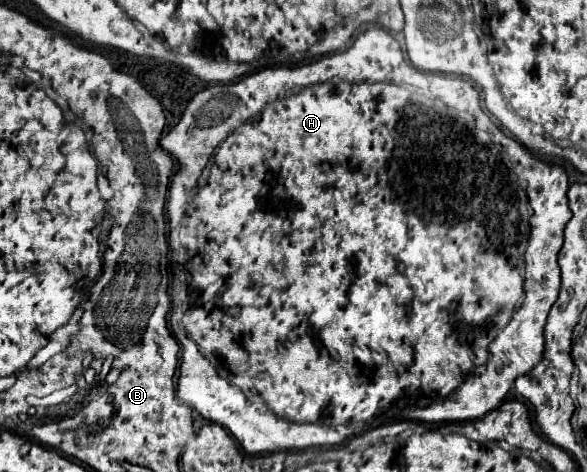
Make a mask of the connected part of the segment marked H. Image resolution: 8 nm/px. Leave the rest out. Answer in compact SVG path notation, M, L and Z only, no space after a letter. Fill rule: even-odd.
M375 25L363 31L353 41L353 45L343 53L323 55L311 63L297 67L265 67L237 83L209 85L189 101L181 121L161 139L161 147L167 153L171 153L179 163L179 169L171 179L166 203L169 222L168 243L171 252L171 269L173 269L171 301L177 303L181 311L185 311L181 319L183 325L173 324L171 314L169 320L173 335L181 347L177 397L183 403L191 405L193 409L197 409L205 419L227 427L233 433L233 437L239 441L243 451L249 455L265 453L265 451L301 451L309 447L343 445L353 435L353 427L349 427L349 423L371 423L377 417L381 417L379 421L383 423L383 415L387 419L385 425L399 421L415 421L415 419L427 423L471 421L483 417L487 411L493 411L511 389L515 377L529 373L543 357L545 319L559 295L557 253L563 245L563 229L571 219L571 211L567 207L567 189L569 189L567 173L559 165L535 159L535 155L529 153L525 146L504 135L481 109L479 90L472 81L459 75L417 71L409 59L407 43L400 42L395 41L389 35L389 31ZM295 87L299 89L303 87L303 91L295 91L295 95L285 95L289 89ZM431 151L433 153L439 151L441 157L453 157L453 165L457 165L457 177L425 175L423 171L425 165L435 165L433 161L441 161L441 157L435 159L435 155L429 155ZM381 155L387 161L385 167L391 169L391 175L381 175ZM523 289L525 289L525 299L517 309L517 303L523 297ZM258 403L265 403L269 411L265 407L263 409L258 407ZM411 411L417 411L415 419Z

